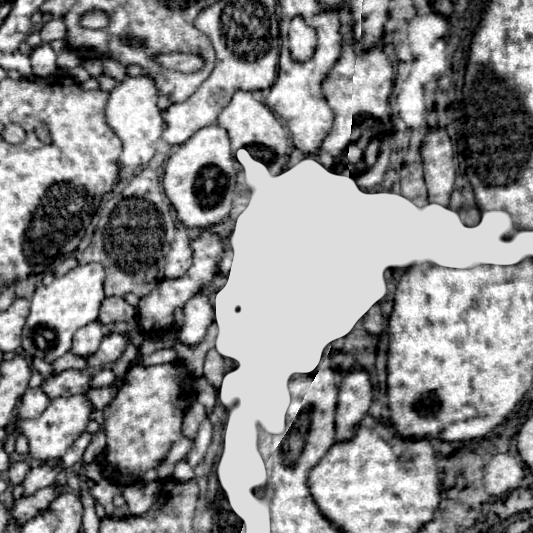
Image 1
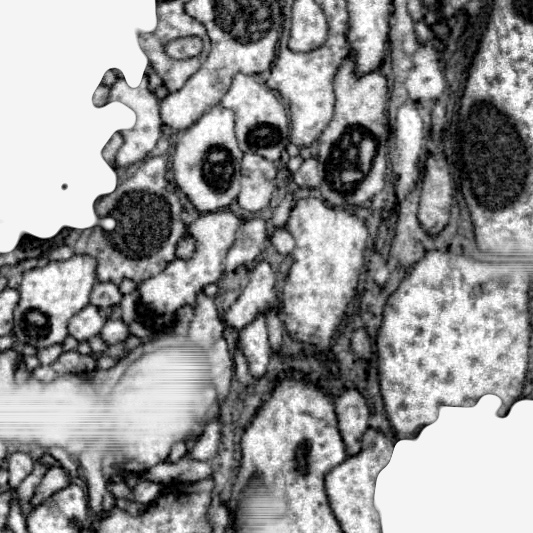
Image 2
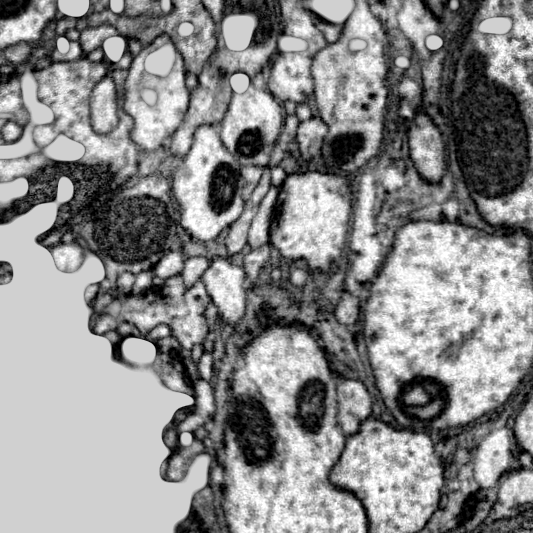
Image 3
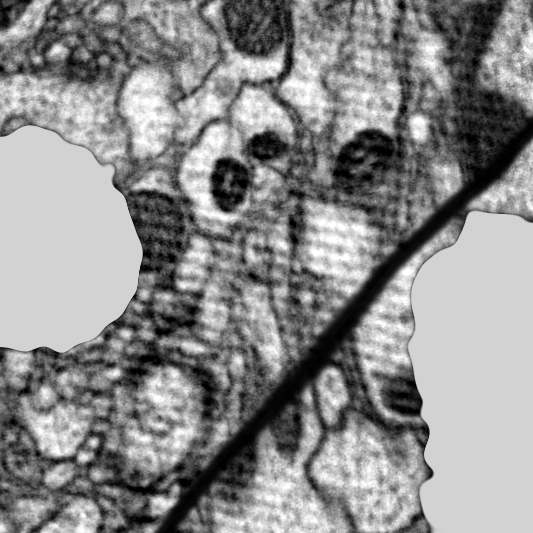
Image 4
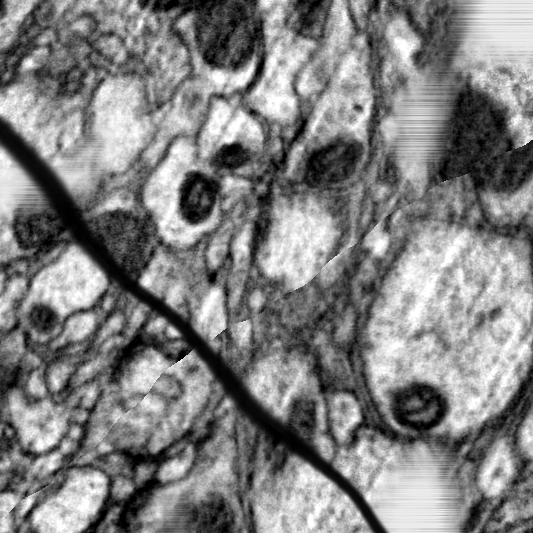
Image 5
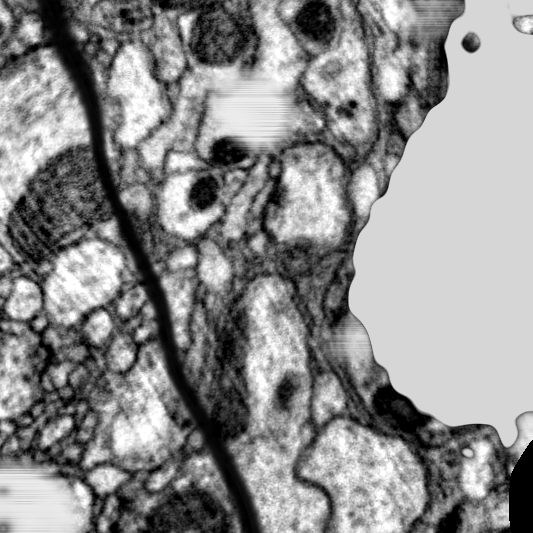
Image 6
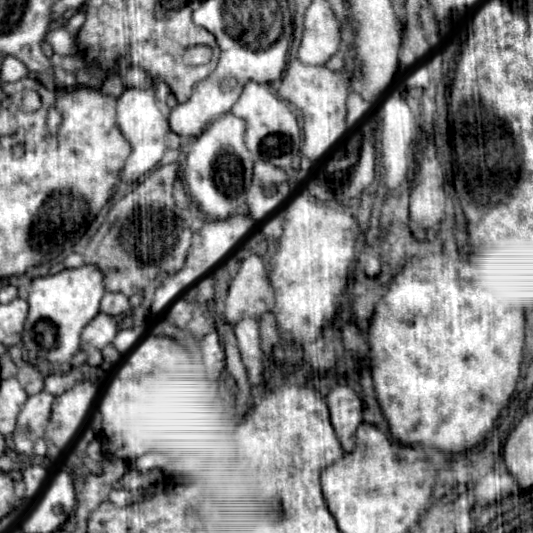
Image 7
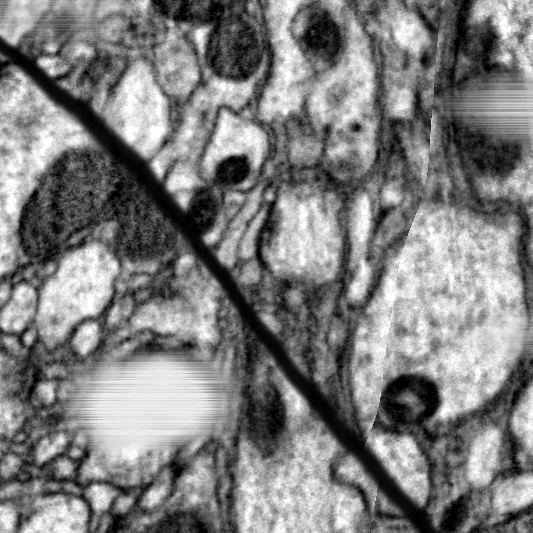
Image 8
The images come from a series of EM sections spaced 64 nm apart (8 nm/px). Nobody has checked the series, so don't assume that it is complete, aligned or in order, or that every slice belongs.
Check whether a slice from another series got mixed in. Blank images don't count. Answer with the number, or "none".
none

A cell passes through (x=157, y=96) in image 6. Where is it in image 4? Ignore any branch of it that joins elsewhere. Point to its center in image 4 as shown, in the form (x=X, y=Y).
(x=145, y=106)

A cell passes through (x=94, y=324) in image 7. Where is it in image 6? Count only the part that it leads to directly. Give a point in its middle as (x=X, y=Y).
(x=98, y=328)

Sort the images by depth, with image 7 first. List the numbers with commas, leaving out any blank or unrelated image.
7, 2, 1, 4, 5, 3, 8, 6

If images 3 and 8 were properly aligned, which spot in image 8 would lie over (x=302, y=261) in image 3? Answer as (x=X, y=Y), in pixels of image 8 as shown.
(x=297, y=286)

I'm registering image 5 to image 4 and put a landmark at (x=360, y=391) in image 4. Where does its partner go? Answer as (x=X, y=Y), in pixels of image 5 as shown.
(x=373, y=412)

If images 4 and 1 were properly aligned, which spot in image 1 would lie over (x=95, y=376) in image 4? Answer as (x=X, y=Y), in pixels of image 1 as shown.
(x=87, y=381)

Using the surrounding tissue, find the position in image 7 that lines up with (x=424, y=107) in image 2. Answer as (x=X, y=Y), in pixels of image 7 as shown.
(x=411, y=96)

